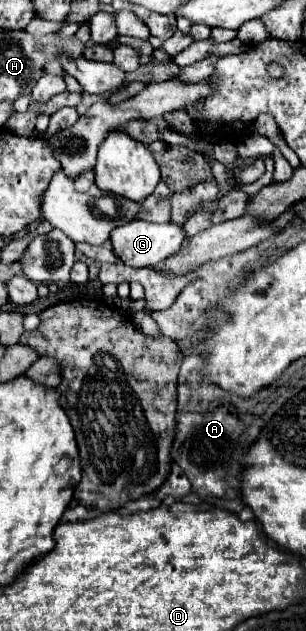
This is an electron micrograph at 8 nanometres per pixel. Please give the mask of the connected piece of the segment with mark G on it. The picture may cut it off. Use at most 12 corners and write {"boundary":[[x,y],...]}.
{"boundary":[[136,219],[112,229],[116,257],[154,267],[180,249],[184,229]]}

